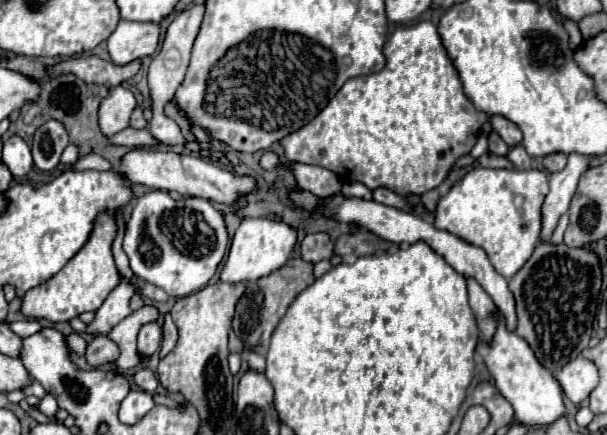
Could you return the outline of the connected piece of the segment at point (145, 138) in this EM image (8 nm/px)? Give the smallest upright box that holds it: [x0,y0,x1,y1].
[110,127,158,149]

